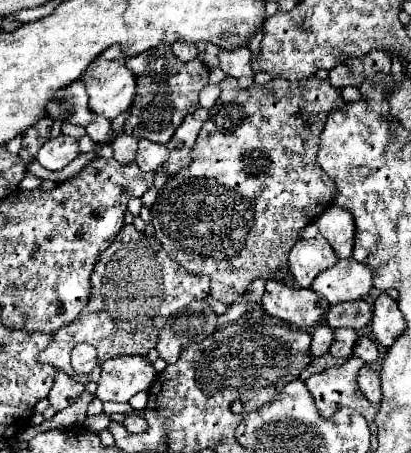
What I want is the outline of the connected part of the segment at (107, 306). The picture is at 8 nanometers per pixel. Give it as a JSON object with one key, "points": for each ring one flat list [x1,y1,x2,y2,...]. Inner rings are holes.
{"points":[[123,225,111,247,101,255,101,261,95,265,95,271,91,275,91,299,87,307,81,311,81,315,69,323,67,327,53,333,49,345,39,353,39,363,49,363,57,369,67,371,67,375,73,375,79,379,79,383,97,381,101,375,101,365,115,357,115,355,147,355,149,349,155,347,155,339,159,333,159,327,167,321,169,315,173,315,177,309,189,305,195,299,205,299,209,295,209,279,207,275,193,275,185,271,177,261,169,259,169,255,163,251,163,247,157,243,157,239,147,231,135,231,133,225],[77,343,89,343,97,349,97,367,87,375,77,375,69,363,71,349]]}

